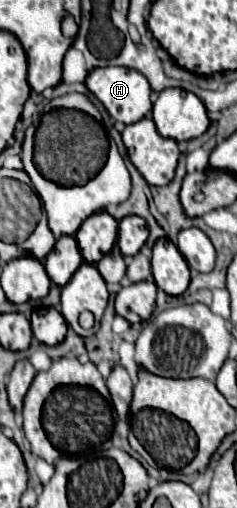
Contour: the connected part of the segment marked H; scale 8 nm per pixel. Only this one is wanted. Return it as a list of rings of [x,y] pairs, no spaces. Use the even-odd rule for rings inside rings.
[[[98,67],[92,69],[86,77],[86,87],[92,95],[96,95],[96,99],[104,105],[104,109],[108,111],[108,115],[120,123],[136,123],[144,117],[150,115],[152,111],[152,101],[150,101],[150,83],[148,79],[128,67]]]

